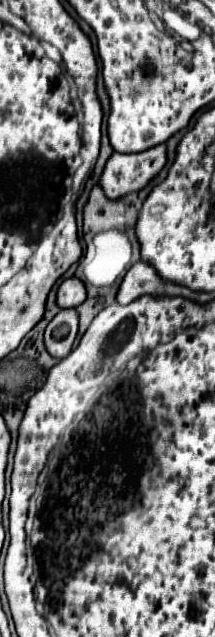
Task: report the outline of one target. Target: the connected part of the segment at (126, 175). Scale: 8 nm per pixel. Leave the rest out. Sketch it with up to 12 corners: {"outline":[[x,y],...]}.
{"outline":[[166,145],[114,153],[100,177],[108,197],[140,191],[166,163]]}

